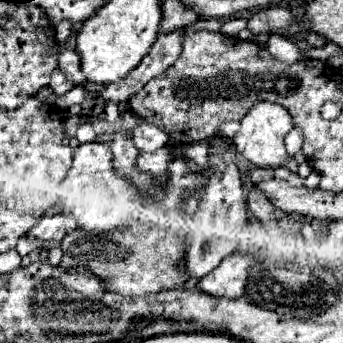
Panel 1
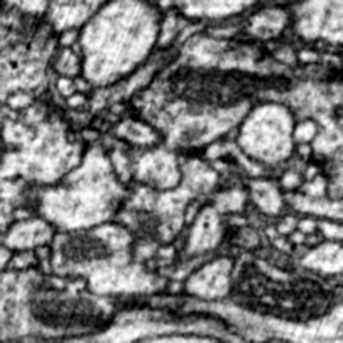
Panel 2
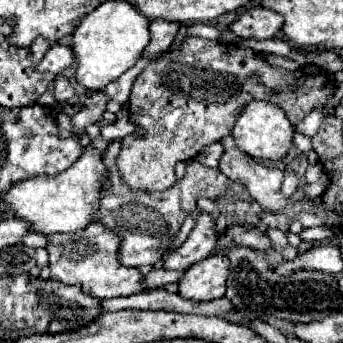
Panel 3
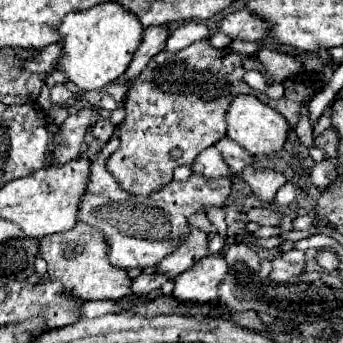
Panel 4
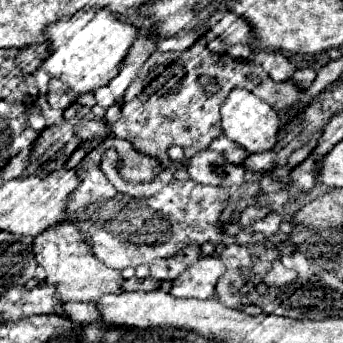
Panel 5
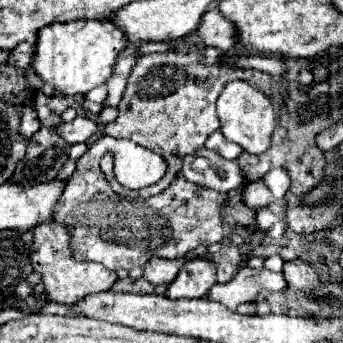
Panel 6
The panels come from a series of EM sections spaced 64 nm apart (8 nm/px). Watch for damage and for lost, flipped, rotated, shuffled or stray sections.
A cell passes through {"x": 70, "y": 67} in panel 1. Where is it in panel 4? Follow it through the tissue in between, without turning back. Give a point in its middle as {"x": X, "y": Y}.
{"x": 43, "y": 62}

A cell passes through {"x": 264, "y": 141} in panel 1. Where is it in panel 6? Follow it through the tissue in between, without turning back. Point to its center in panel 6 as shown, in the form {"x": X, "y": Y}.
{"x": 247, "y": 118}

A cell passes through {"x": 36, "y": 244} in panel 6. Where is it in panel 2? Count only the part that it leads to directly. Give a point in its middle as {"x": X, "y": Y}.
{"x": 102, "y": 257}

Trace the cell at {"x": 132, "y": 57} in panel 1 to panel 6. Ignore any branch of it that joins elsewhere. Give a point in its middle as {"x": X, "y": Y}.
{"x": 74, "y": 57}

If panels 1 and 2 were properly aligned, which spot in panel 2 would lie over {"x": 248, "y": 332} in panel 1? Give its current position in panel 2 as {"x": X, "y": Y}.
{"x": 241, "y": 331}

